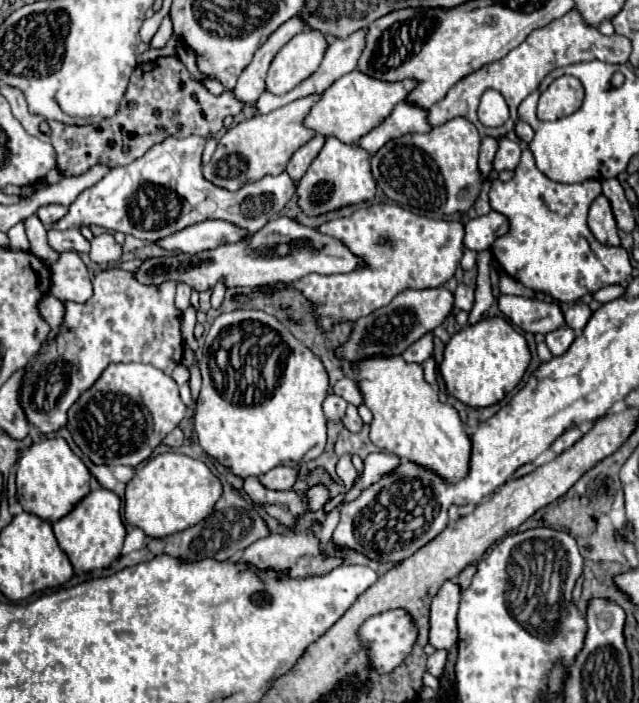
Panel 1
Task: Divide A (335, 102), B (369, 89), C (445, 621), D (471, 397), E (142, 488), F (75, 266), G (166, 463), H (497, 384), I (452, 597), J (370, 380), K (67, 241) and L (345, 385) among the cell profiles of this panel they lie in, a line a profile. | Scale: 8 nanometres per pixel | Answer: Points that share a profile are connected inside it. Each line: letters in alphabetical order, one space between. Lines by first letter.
A B
C I
D H
E G
F
J
K
L

